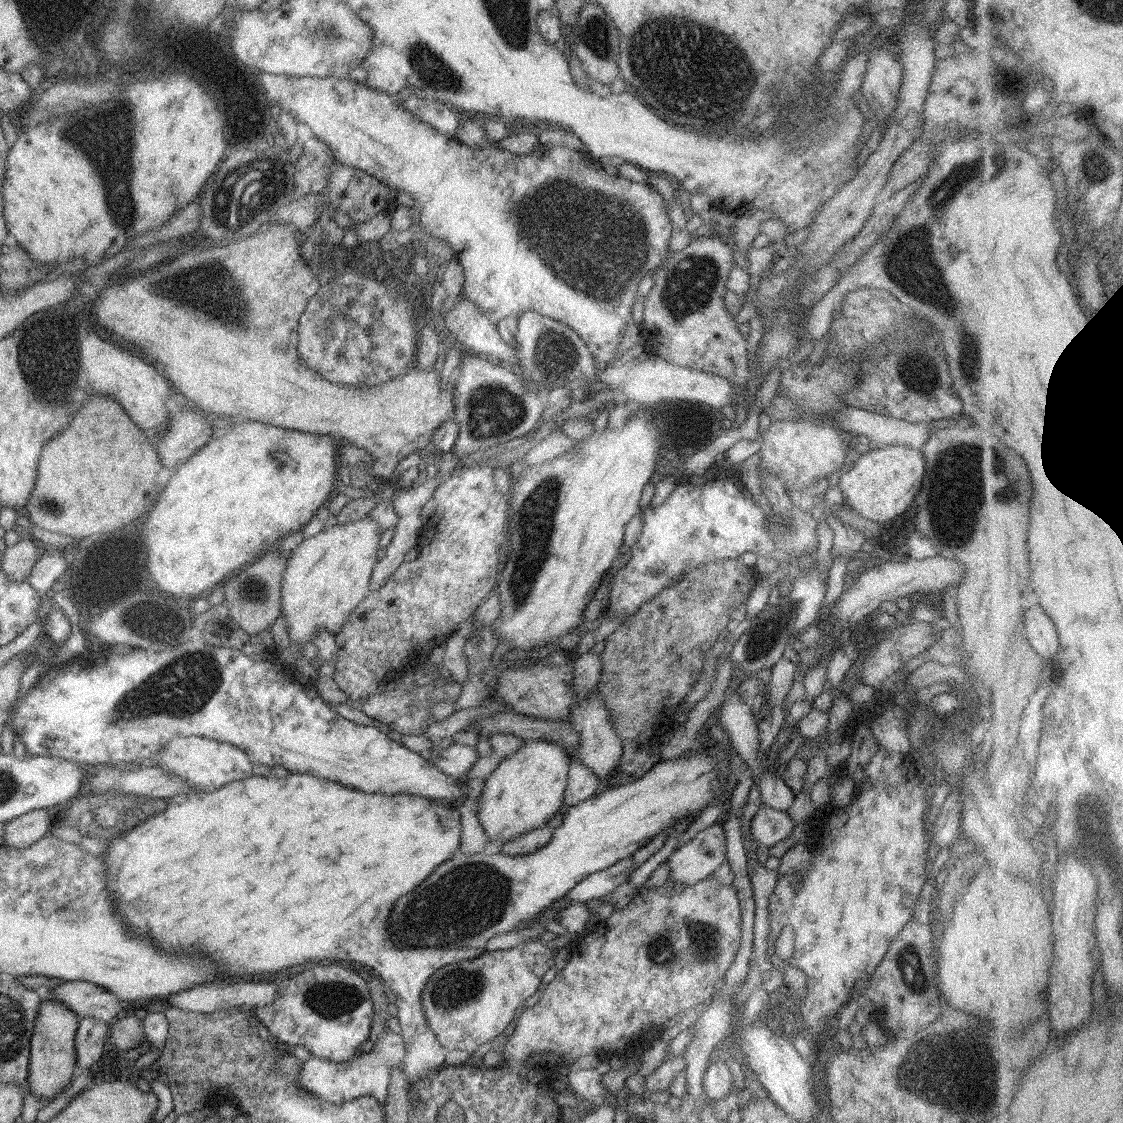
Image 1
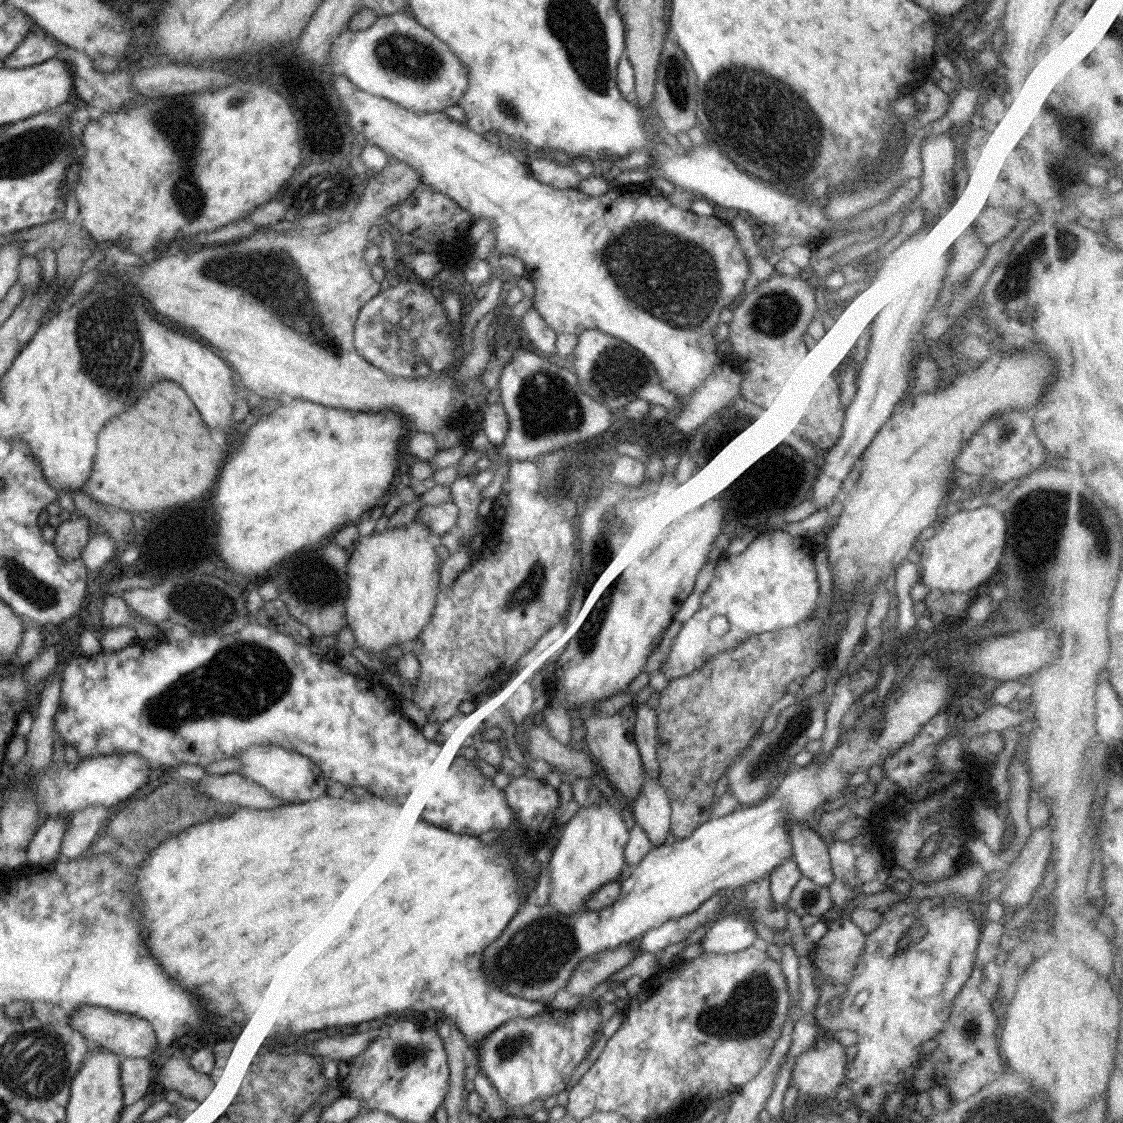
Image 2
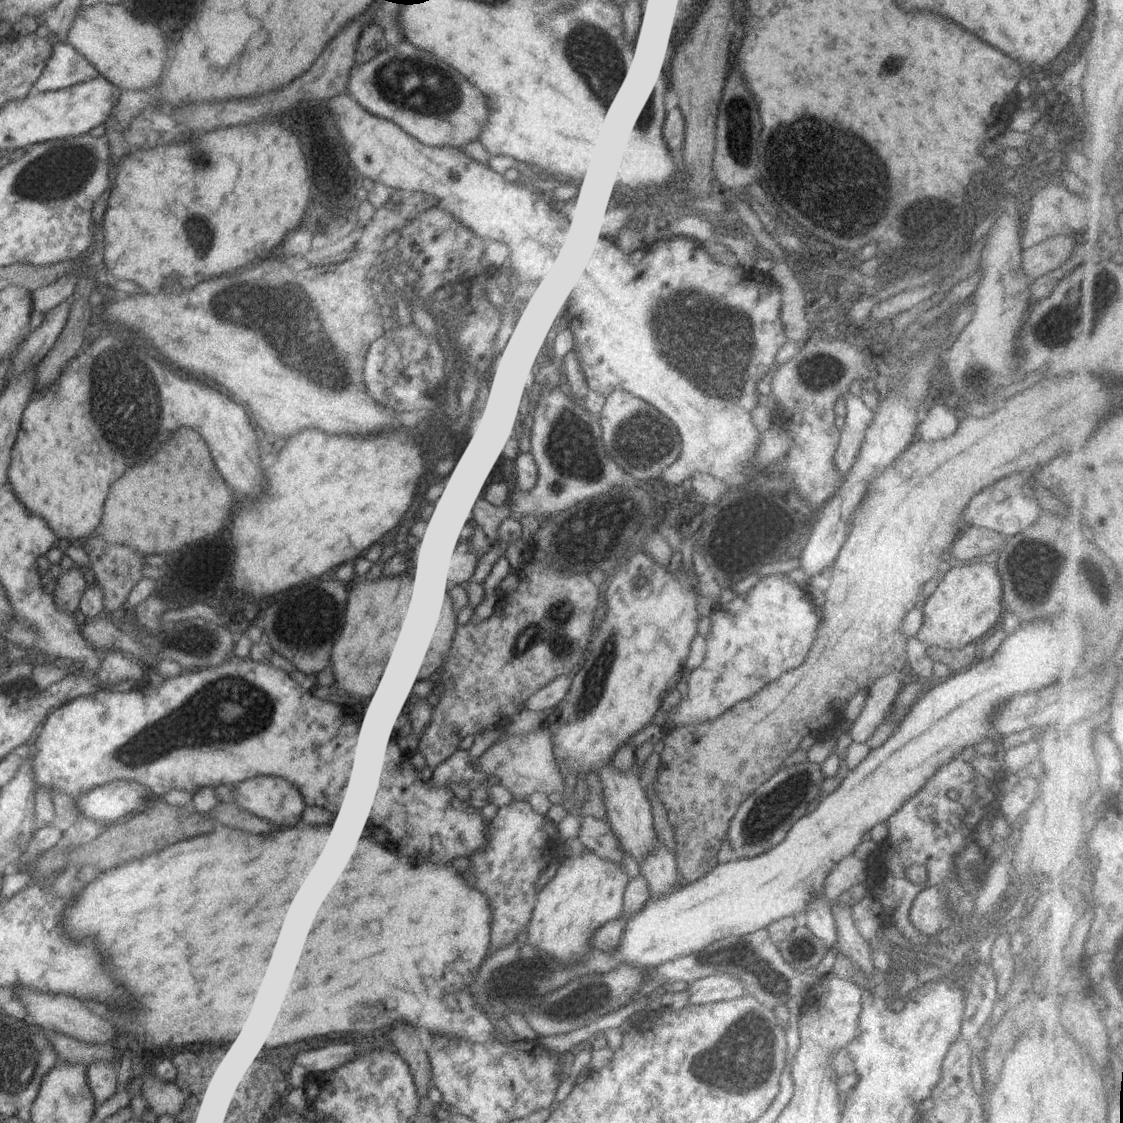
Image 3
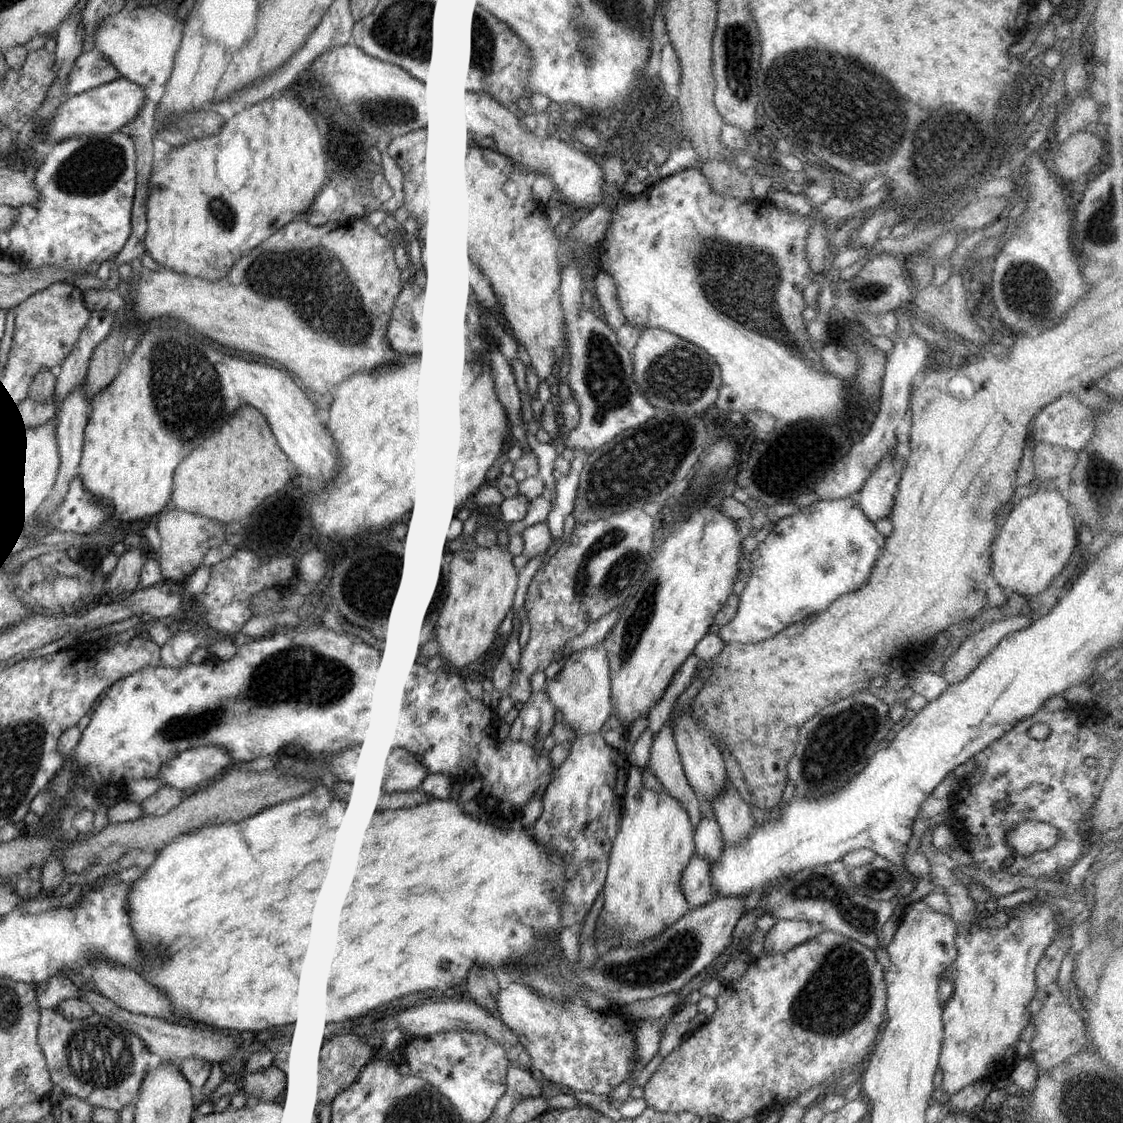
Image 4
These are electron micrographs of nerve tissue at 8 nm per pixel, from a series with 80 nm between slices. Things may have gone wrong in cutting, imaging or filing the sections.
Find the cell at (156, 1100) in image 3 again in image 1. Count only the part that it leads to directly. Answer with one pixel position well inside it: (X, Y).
(127, 1033)

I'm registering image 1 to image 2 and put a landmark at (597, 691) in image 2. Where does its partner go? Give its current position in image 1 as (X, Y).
(524, 656)

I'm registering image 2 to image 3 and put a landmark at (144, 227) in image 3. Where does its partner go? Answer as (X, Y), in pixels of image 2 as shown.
(125, 196)

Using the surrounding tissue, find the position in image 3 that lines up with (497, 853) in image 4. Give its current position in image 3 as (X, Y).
(411, 899)

